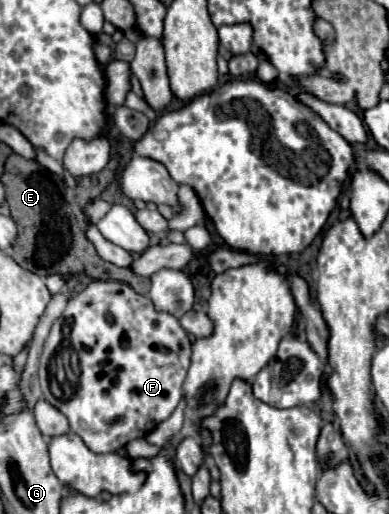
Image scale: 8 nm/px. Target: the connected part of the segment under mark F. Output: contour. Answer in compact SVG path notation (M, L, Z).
M91 281L87 285L87 289L75 293L71 297L71 301L67 303L63 315L53 323L49 337L45 339L43 345L43 353L41 353L41 365L39 365L39 383L41 383L41 391L43 397L57 407L67 419L69 419L69 427L75 435L79 435L83 439L83 443L93 451L93 453L113 453L113 451L121 451L129 441L133 439L141 439L147 433L153 431L153 427L157 427L161 421L165 421L177 407L179 399L181 399L181 391L183 391L183 381L187 377L187 369L191 363L191 341L187 331L181 327L179 319L167 311L157 311L153 301L147 295L139 295L131 285L121 283L121 281Z

